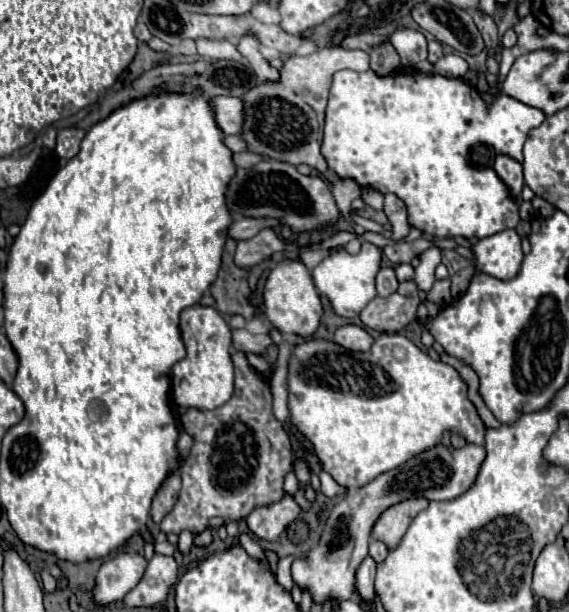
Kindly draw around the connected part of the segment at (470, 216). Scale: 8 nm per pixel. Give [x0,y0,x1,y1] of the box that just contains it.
[323,69,545,239]

